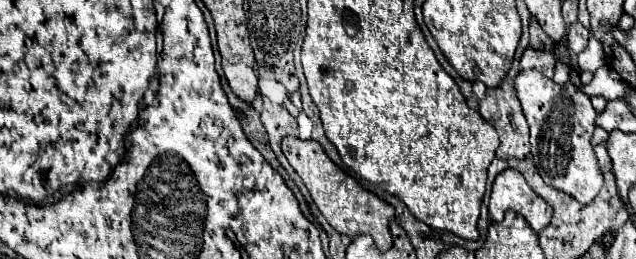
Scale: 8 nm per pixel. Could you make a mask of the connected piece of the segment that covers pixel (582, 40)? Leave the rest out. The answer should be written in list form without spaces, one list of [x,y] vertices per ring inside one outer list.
[[[574,23],[568,27],[568,47],[574,53],[582,53],[588,47],[588,39],[590,39],[590,31],[582,27],[582,23]]]

